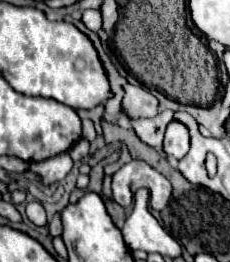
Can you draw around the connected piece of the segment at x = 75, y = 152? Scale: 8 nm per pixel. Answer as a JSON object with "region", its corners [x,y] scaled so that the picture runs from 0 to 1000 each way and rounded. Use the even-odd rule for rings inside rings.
{"region":[[[352,531],[326,546],[304,569],[304,592],[322,618],[348,615],[361,603],[378,599],[391,580],[391,542],[370,531]]]}

